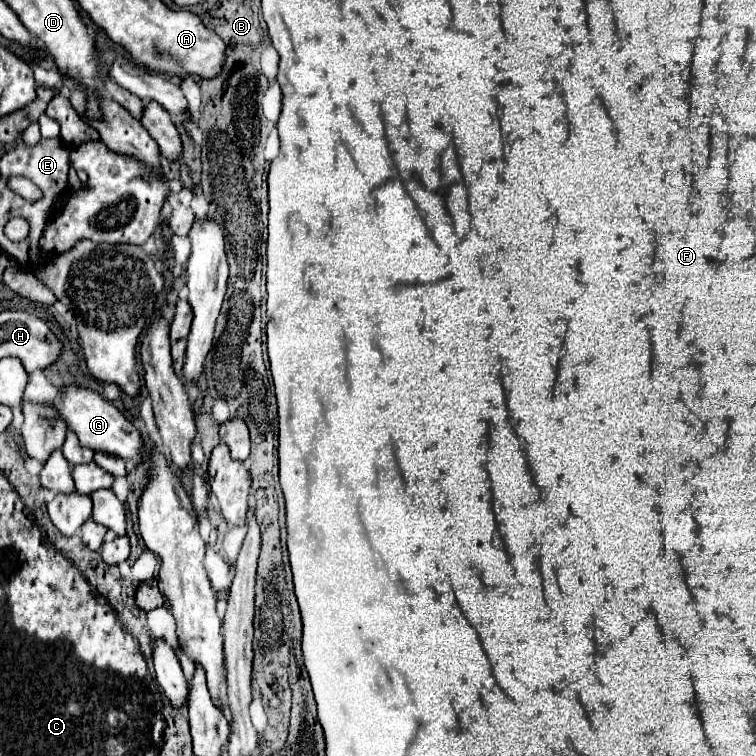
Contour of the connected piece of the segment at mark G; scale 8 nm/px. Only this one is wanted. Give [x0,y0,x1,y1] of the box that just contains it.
[52,385,142,463]

